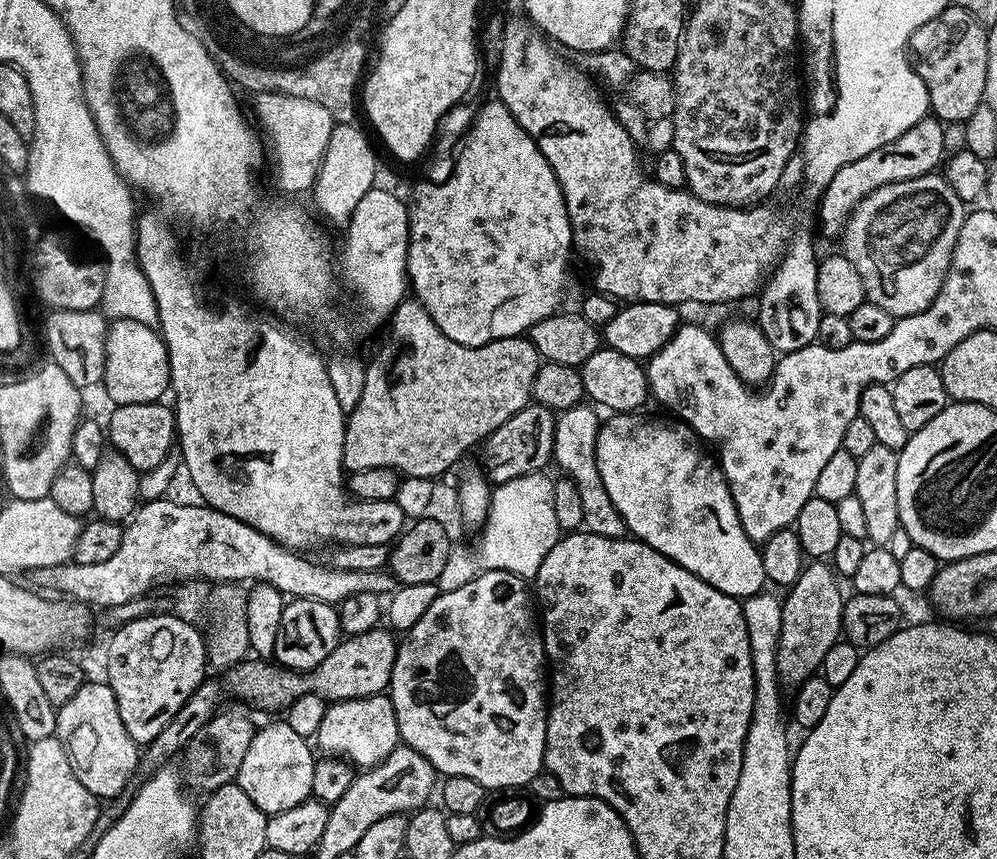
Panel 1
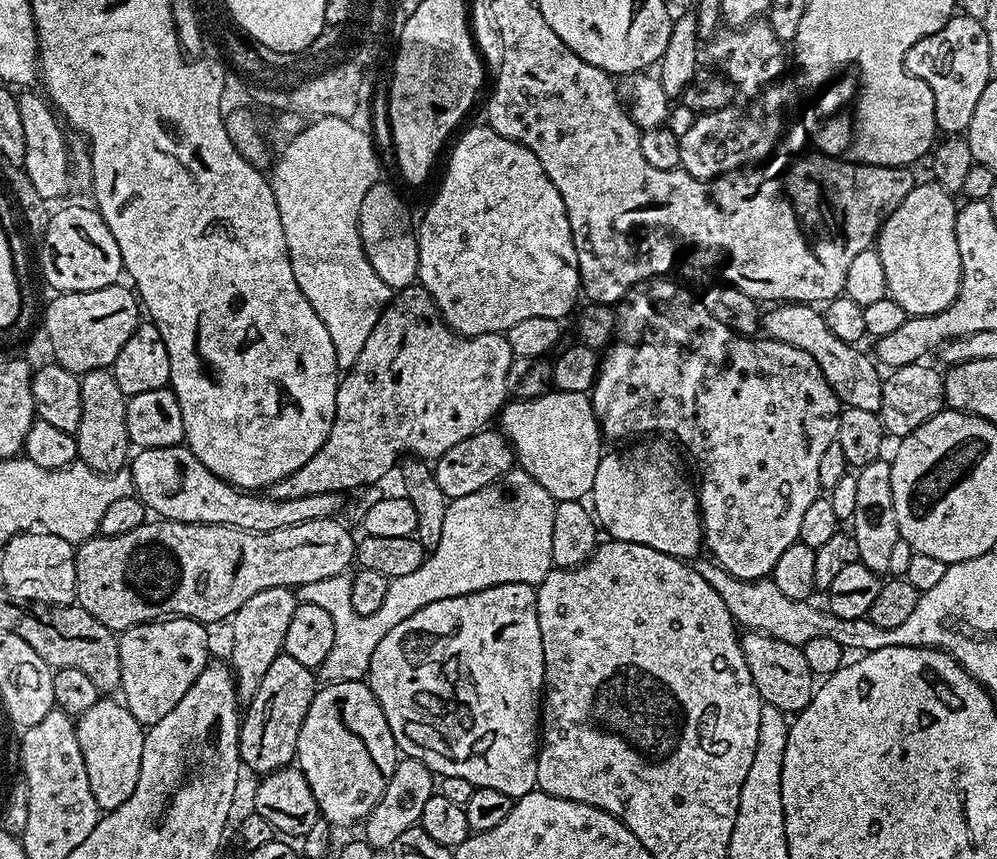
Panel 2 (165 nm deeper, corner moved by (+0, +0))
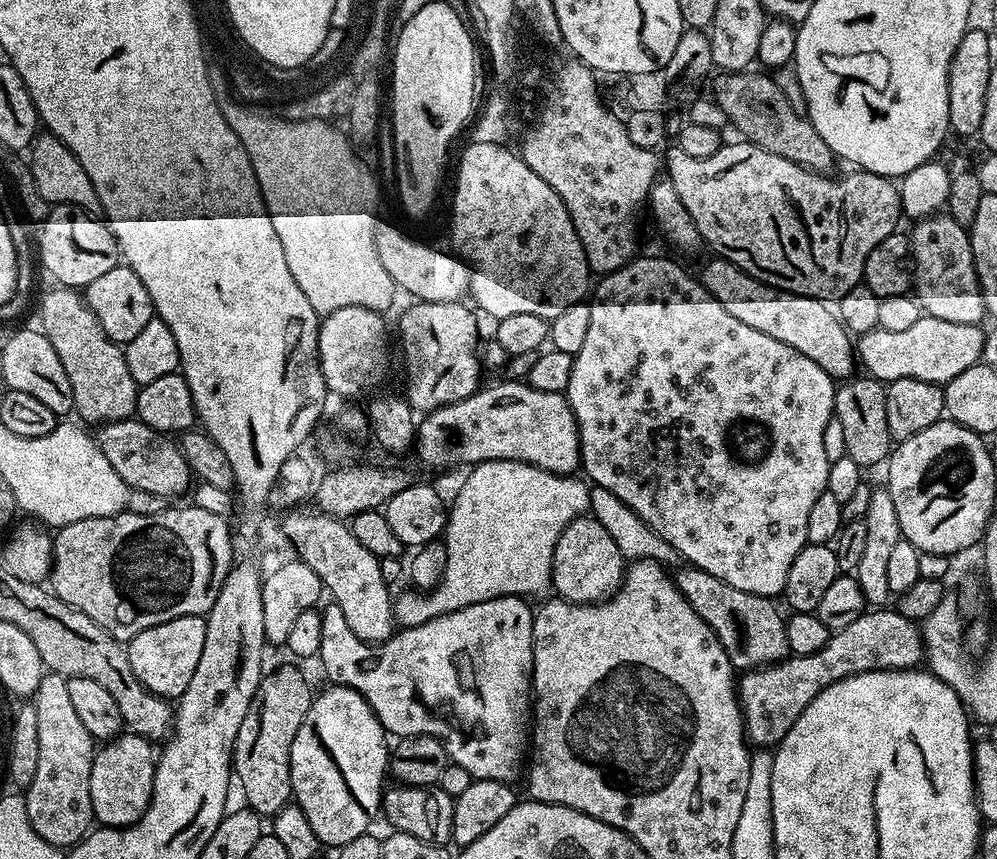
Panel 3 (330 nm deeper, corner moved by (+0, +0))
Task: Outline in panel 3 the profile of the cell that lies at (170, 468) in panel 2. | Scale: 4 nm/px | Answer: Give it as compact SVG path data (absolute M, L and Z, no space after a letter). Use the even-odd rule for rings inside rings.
M138 418L99 425L94 439L102 454L106 454L108 466L128 484L129 489L150 490L150 494L171 498L182 495L184 491L187 493L193 483L192 471L180 453L177 441L171 435L146 426Z

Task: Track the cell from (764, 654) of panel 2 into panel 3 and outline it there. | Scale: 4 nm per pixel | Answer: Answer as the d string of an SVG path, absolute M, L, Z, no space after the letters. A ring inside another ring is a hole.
M684 566L680 573L675 573L674 579L678 591L690 602L702 622L714 630L718 642L722 642L733 669L762 668L765 664L776 664L789 655L785 617L780 617L779 610L772 605L775 603L769 597L734 590L734 586L714 578L714 574L706 574L701 568L691 566Z

